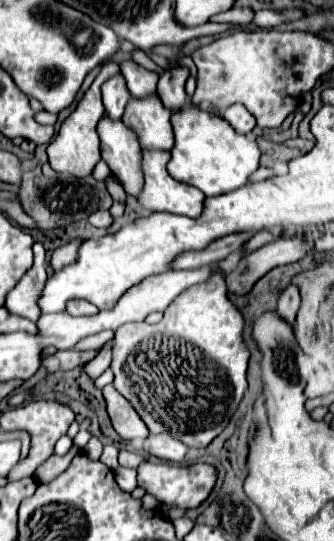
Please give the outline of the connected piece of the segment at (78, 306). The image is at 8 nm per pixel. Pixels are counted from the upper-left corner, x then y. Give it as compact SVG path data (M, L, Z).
M75 300L73 304L69 304L67 312L71 316L93 316L93 314L99 312L99 308L93 306L93 304L89 304L89 302L85 302L85 300Z

